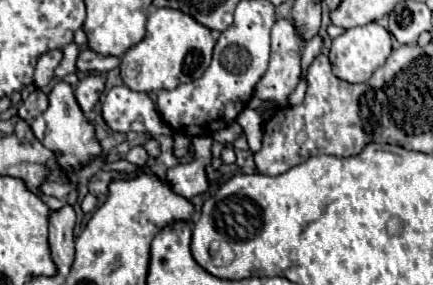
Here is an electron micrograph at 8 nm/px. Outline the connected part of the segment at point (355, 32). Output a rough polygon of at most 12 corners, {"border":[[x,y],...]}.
{"border":[[377,22],[349,28],[331,44],[339,80],[367,82],[391,54]]}

